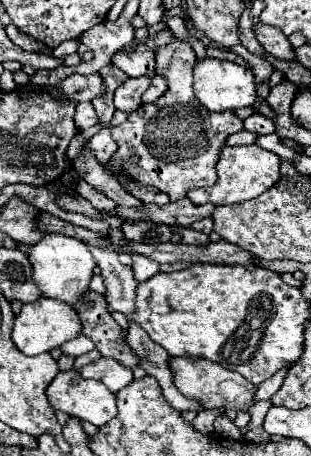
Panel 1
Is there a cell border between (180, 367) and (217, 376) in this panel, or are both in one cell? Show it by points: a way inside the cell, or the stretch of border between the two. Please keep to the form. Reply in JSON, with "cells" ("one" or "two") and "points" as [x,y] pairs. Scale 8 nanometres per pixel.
{"cells":"one","points":[[196,383]]}

